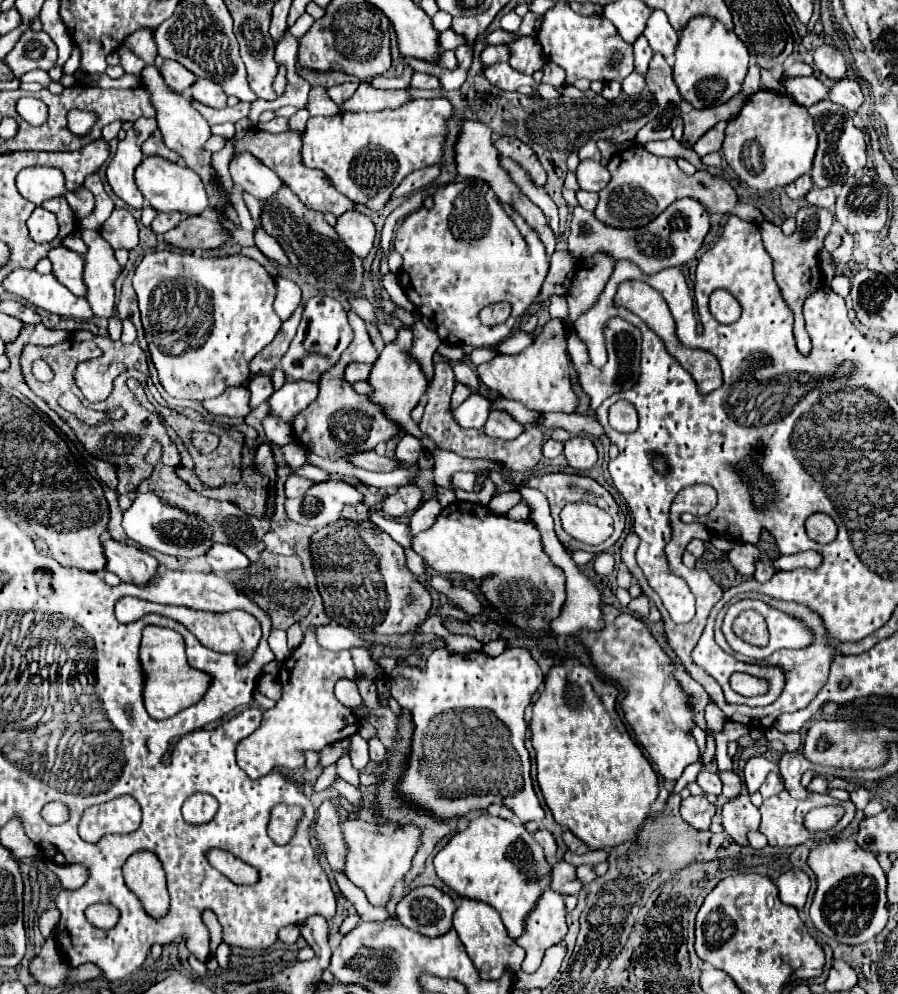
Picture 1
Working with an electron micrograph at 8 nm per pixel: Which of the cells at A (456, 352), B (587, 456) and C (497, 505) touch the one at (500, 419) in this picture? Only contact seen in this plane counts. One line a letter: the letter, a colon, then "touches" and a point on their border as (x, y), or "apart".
A: apart
B: apart
C: apart

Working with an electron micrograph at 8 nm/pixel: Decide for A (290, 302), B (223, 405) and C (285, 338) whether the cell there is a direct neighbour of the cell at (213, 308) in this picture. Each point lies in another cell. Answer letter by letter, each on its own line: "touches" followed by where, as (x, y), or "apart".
A: touches (273, 303)
B: touches (223, 390)
C: touches (262, 349)

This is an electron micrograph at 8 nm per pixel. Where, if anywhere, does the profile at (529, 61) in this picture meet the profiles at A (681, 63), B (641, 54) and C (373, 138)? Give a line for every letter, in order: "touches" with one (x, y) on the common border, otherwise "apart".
A: apart
B: apart
C: apart

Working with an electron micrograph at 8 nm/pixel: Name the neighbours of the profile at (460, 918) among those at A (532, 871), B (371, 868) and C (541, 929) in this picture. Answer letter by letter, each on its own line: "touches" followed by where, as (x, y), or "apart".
A: touches (496, 912)
B: apart
C: touches (524, 950)

